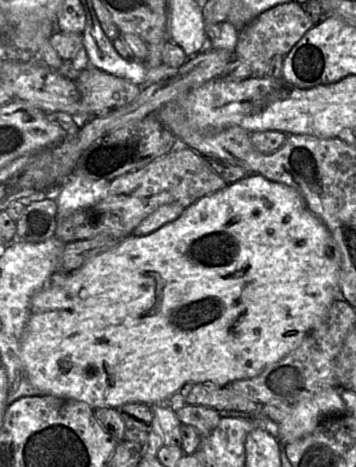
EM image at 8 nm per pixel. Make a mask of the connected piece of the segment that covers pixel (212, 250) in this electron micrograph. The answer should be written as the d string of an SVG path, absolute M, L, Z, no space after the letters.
M249 174L245 178L228 184L225 188L211 193L194 204L187 207L184 212L174 221L163 225L158 230L147 234L137 236L131 234L123 238L115 247L100 253L94 258L87 261L79 269L65 275L52 274L52 283L49 286L43 287L31 299L30 314L27 325L20 342L21 359L27 377L33 387L41 392L41 395L53 395L62 398L74 399L88 404L92 409L111 407L119 409L126 403L144 403L147 405L167 404L170 398L181 391L188 385L214 383L218 386L227 386L233 381L251 379L263 372L269 365L281 360L292 351L294 351L305 339L305 337L317 327L327 314L331 303L340 296L338 288L338 263L339 254L333 239L324 226L324 224L316 217L306 206L300 192L290 186L271 181L260 174Z

